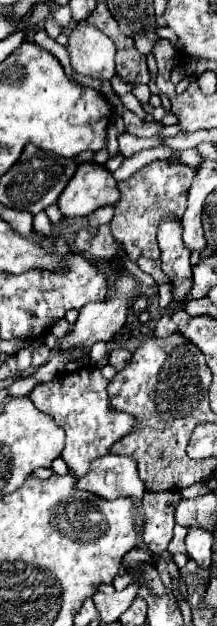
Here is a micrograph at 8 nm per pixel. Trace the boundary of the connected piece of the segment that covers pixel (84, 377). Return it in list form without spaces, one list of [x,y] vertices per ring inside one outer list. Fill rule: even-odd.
[[[82,366],[74,372],[64,372],[54,376],[50,382],[38,384],[28,398],[46,414],[50,414],[58,426],[66,430],[66,446],[62,450],[62,458],[68,464],[70,472],[76,476],[86,476],[90,472],[90,464],[98,458],[110,452],[112,444],[118,442],[122,436],[130,434],[134,430],[134,416],[126,412],[118,412],[110,406],[108,392],[106,392],[108,380],[102,376],[102,370],[98,366]]]

